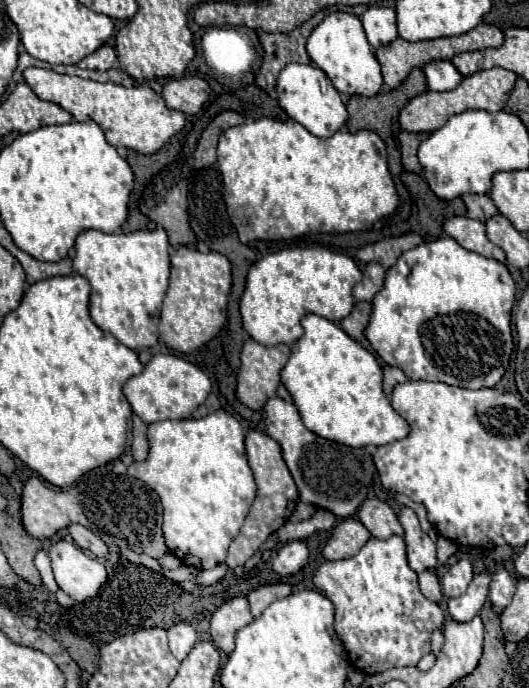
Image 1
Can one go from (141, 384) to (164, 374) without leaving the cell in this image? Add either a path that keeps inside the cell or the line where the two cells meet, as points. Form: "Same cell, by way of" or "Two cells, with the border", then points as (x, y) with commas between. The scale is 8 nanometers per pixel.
Same cell, by way of (150, 367)

